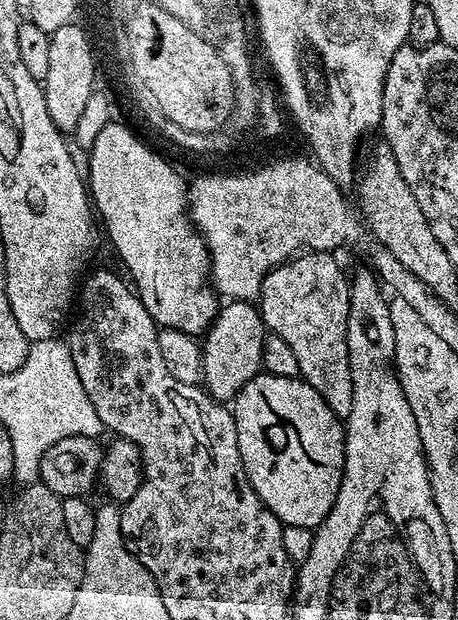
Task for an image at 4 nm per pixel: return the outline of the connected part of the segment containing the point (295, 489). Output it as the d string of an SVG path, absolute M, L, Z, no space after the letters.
M268 373L247 381L231 401L231 410L243 469L263 505L284 526L320 527L341 488L345 464L343 420L304 379Z

